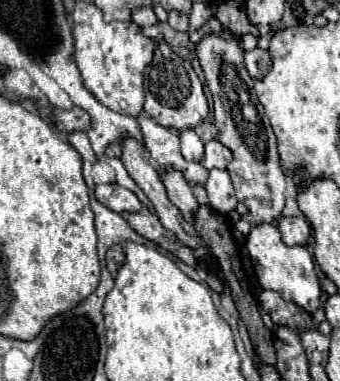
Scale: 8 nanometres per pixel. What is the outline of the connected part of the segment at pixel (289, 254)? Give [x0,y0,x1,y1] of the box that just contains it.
[246,224,320,314]

